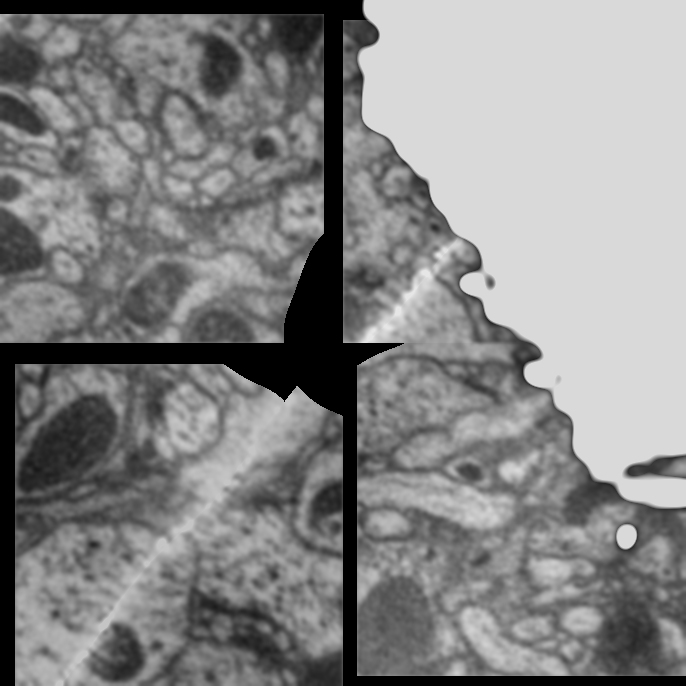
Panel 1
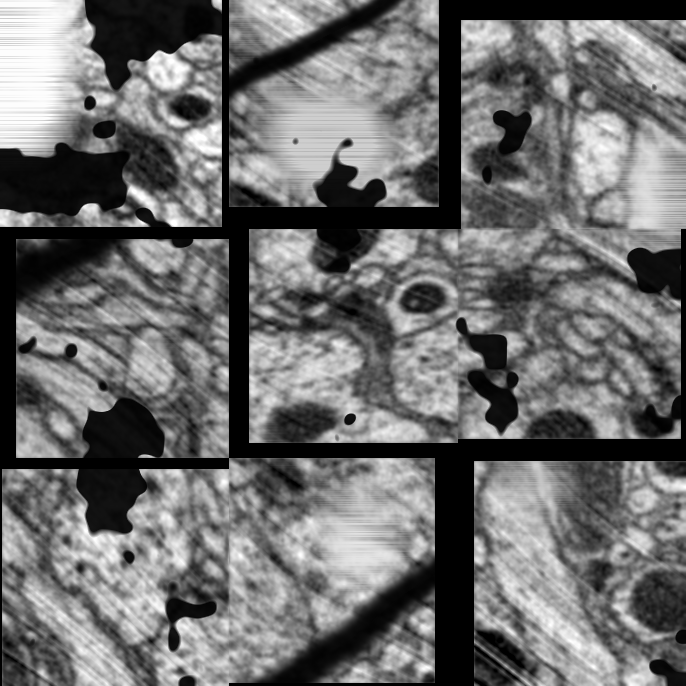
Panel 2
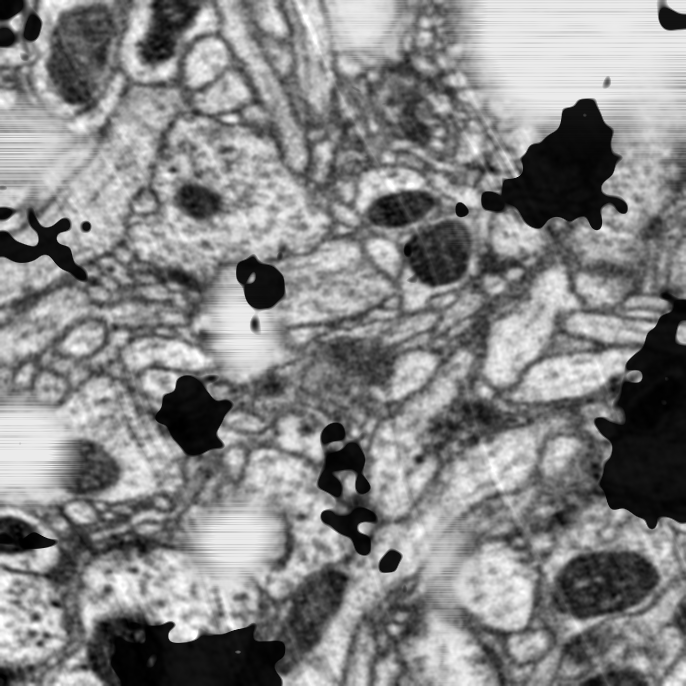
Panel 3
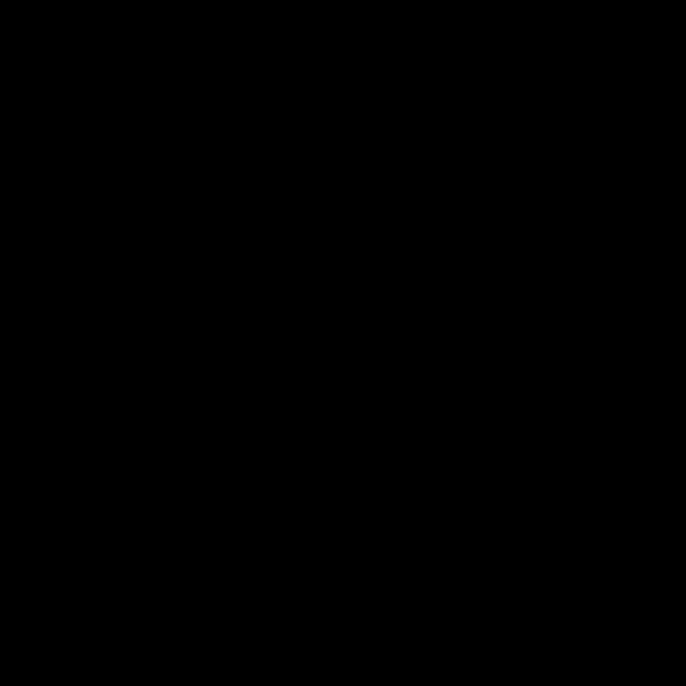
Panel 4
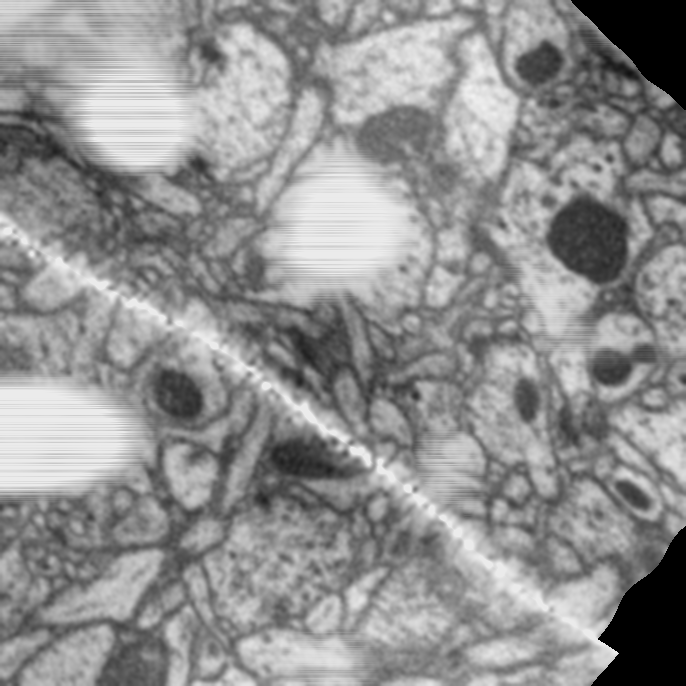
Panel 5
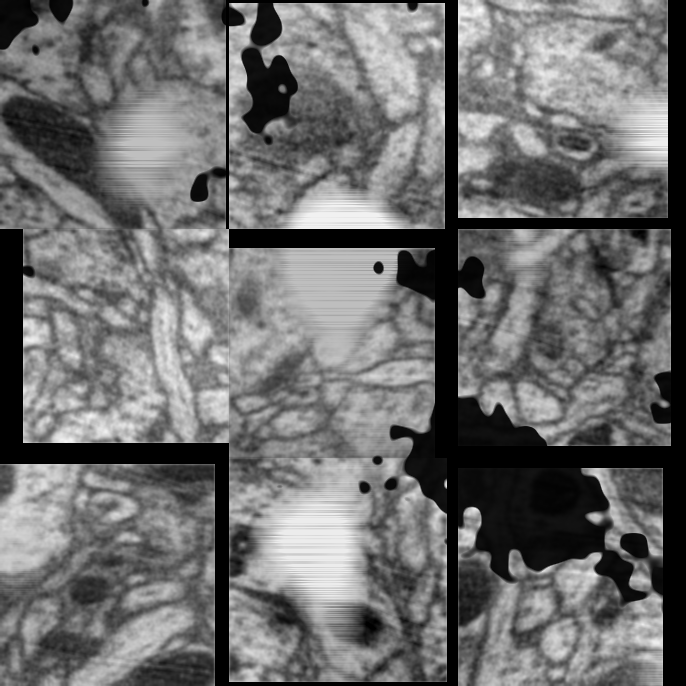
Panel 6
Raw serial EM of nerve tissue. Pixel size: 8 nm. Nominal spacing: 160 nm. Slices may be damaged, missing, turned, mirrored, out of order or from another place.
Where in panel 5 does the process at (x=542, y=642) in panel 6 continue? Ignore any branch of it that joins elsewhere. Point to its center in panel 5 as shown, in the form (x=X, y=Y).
(x=323, y=617)

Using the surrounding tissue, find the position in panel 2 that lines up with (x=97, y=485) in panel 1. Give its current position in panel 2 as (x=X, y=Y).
(x=49, y=654)

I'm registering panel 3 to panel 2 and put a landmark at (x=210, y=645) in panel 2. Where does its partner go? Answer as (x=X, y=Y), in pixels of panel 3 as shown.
(x=206, y=598)

